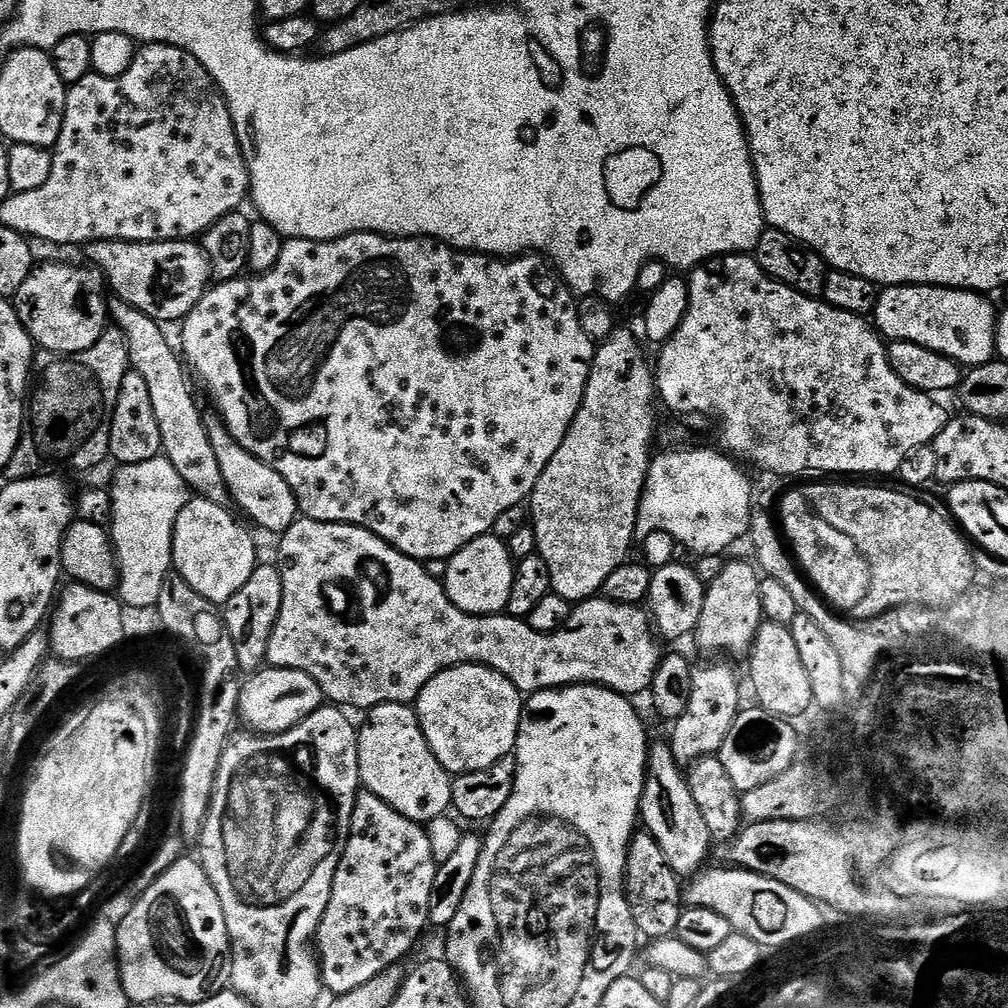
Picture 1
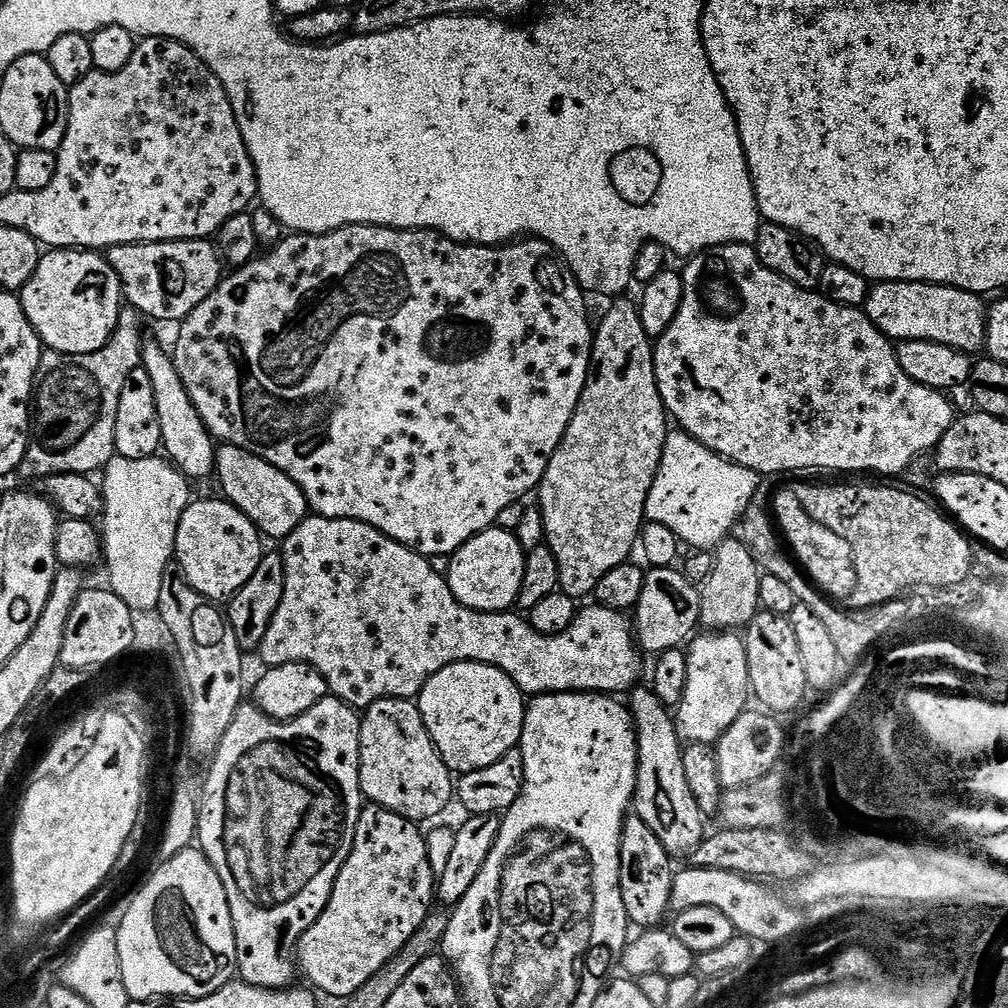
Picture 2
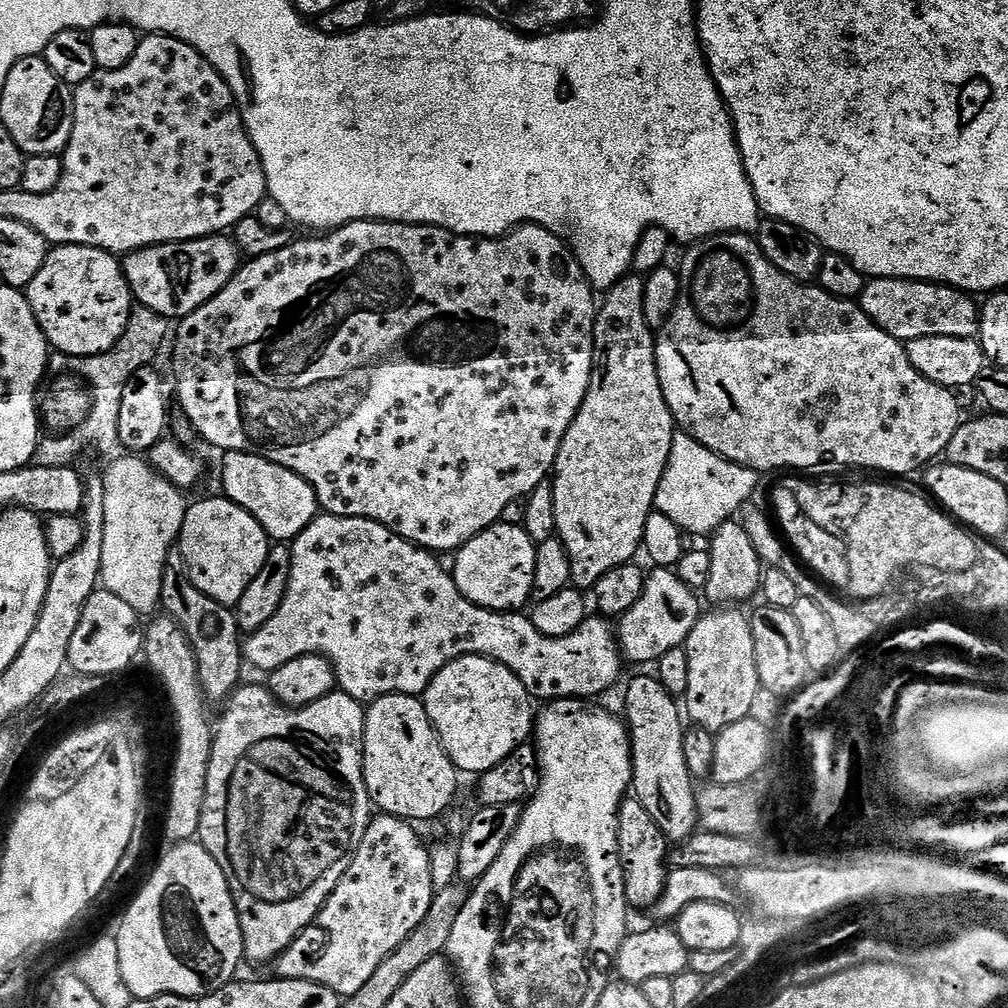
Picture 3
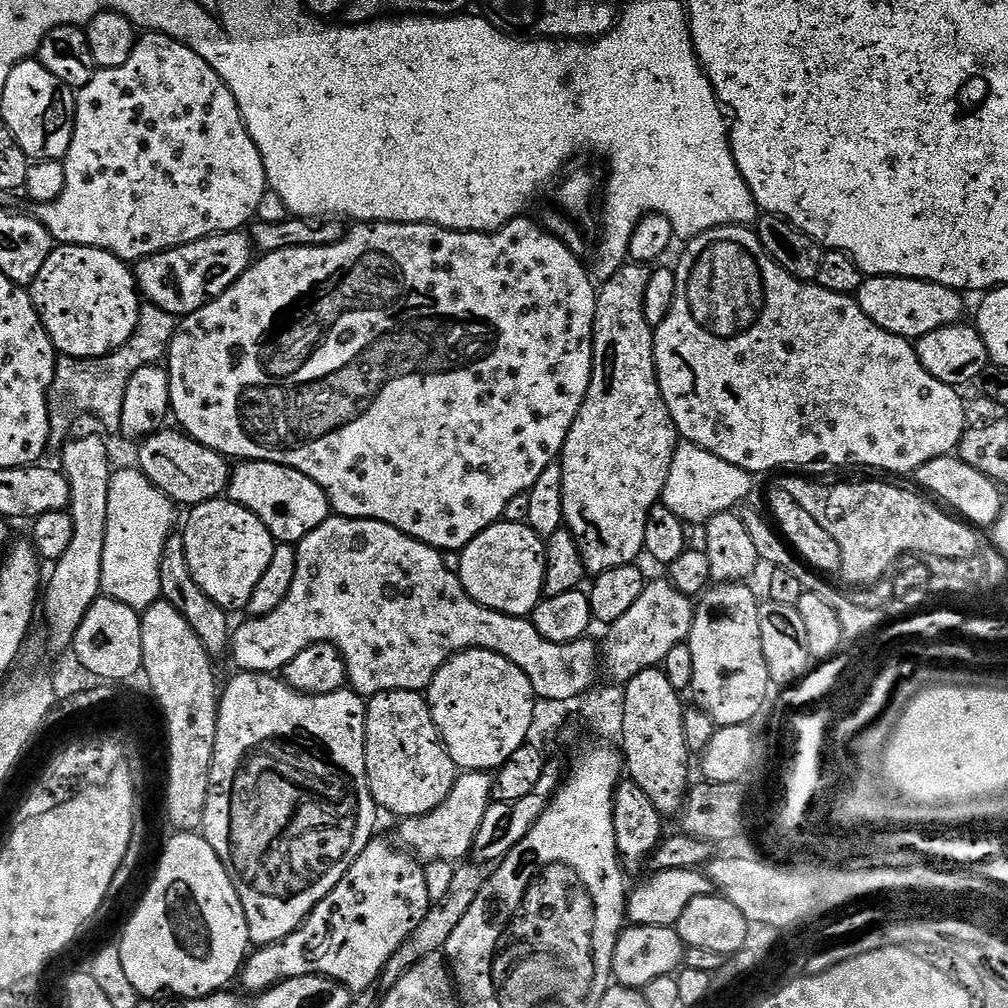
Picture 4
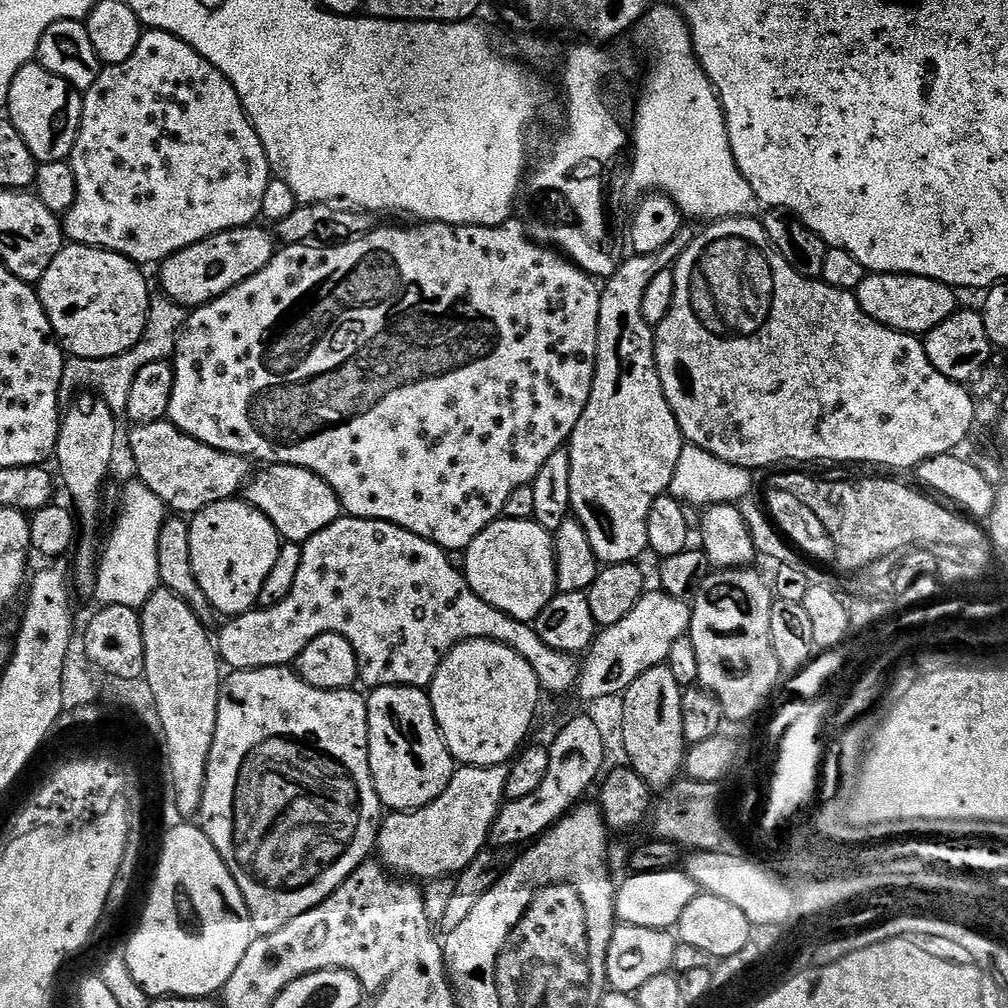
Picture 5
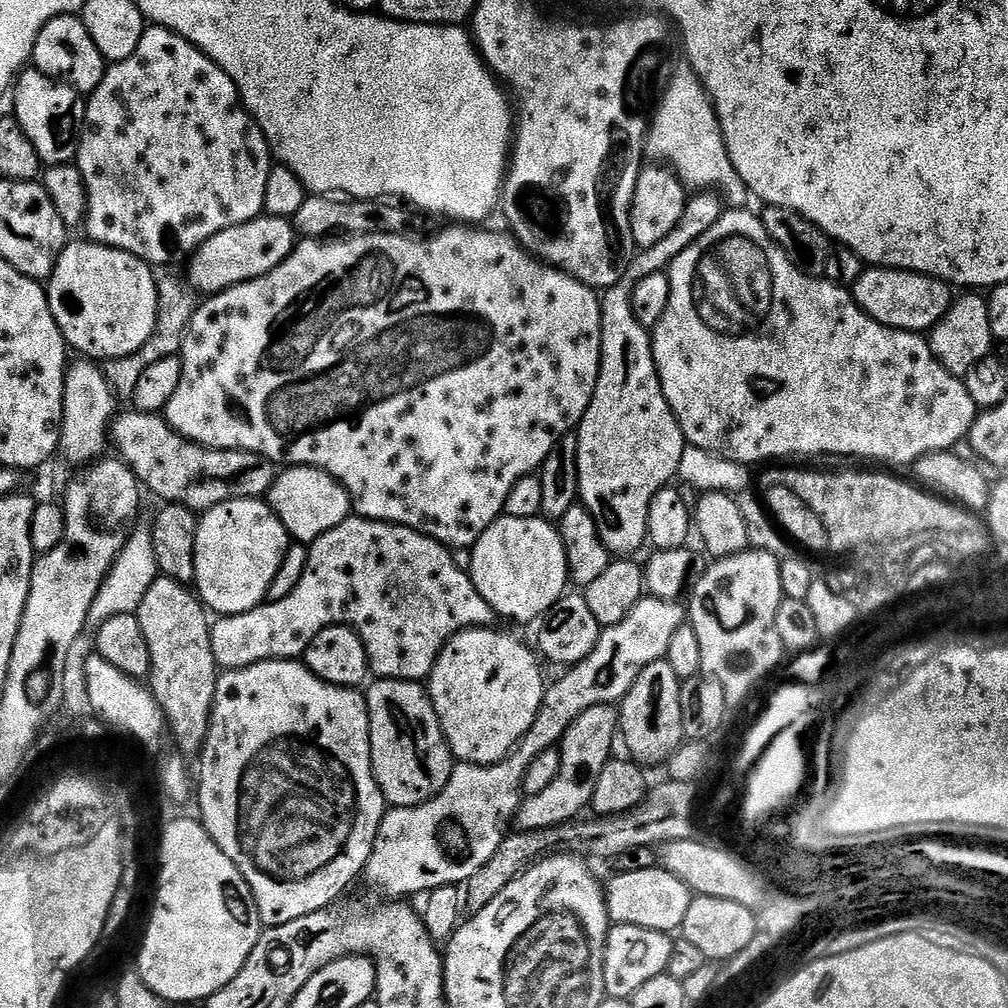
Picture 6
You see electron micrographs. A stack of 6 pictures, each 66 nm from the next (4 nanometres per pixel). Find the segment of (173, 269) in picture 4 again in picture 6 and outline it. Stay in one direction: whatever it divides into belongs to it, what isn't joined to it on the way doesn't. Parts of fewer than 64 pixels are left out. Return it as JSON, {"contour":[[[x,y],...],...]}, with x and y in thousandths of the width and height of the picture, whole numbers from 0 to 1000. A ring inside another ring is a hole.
{"contour":[[[265,212],[253,214],[248,220],[228,224],[212,232],[212,236],[200,240],[200,244],[186,259],[186,281],[198,292],[223,290],[234,282],[260,276],[268,272],[268,268],[280,264],[295,241],[296,231],[289,217]]]}

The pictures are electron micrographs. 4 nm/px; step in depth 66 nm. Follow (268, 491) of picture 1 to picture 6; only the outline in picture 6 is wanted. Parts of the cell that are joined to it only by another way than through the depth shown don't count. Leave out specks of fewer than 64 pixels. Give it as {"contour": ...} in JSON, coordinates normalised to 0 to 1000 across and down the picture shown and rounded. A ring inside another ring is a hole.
{"contour":[[[283,463],[275,471],[264,496],[273,506],[274,513],[284,522],[287,533],[304,542],[309,541],[319,530],[325,529],[331,522],[338,521],[349,510],[349,495],[346,488],[318,464]]]}

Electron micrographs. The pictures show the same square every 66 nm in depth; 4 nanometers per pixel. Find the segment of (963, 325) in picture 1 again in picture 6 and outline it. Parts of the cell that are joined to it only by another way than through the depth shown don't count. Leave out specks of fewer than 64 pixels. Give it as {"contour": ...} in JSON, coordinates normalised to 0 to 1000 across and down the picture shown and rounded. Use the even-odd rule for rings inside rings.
{"contour":[[[858,265],[857,271],[843,289],[849,295],[849,302],[863,315],[871,320],[896,329],[920,330],[940,311],[946,290],[936,278],[916,274],[910,270],[894,270],[891,266]]]}

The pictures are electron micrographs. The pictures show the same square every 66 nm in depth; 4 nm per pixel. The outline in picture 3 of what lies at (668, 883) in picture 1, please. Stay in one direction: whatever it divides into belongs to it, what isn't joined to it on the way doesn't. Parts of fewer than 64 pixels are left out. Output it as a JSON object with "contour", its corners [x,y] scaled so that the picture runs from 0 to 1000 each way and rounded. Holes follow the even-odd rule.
{"contour":[[[620,792],[611,805],[611,824],[609,838],[615,846],[617,858],[617,880],[619,892],[631,901],[646,902],[656,886],[659,885],[661,872],[661,848],[665,834],[659,824],[641,808],[641,802],[630,792]]]}

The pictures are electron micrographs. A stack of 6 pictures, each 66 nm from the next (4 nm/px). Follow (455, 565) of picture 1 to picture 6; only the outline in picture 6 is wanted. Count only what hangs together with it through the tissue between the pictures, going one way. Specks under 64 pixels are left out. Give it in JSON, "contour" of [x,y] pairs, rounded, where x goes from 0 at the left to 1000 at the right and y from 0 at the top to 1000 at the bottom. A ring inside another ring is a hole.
{"contour":[[[497,511],[491,516],[472,539],[467,543],[469,563],[467,573],[474,589],[482,593],[485,601],[491,605],[493,612],[513,615],[516,619],[535,616],[562,590],[565,583],[563,559],[562,558],[562,542],[558,542],[555,523],[549,517],[536,512],[526,514],[510,514]]]}

